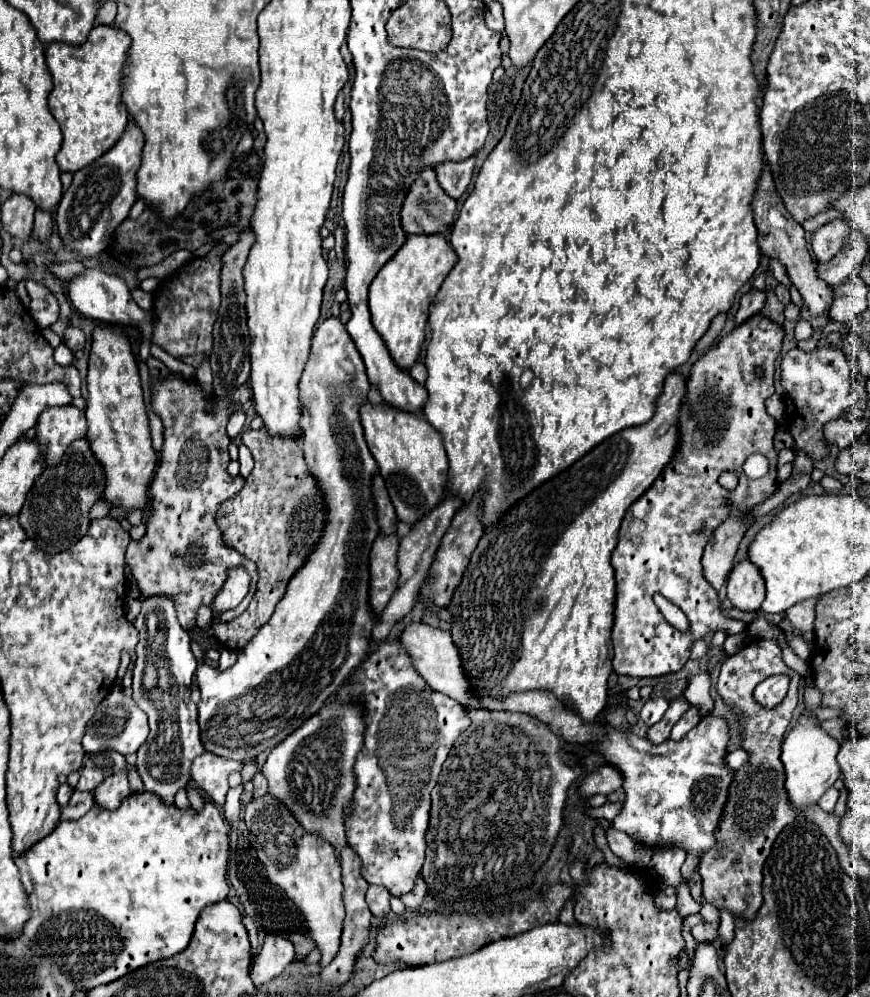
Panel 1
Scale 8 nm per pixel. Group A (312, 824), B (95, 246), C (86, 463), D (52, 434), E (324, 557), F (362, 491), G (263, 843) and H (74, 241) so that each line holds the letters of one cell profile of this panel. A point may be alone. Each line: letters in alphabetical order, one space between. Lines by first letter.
A
B H
C
D
E F
G

